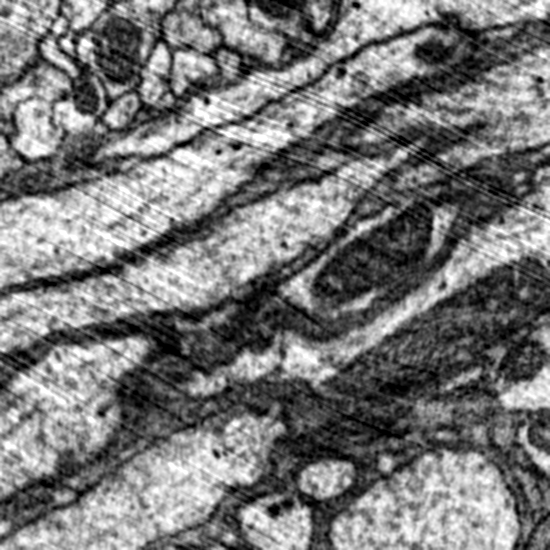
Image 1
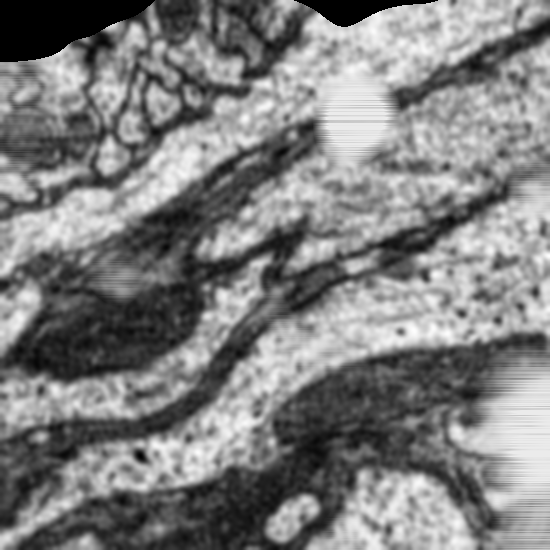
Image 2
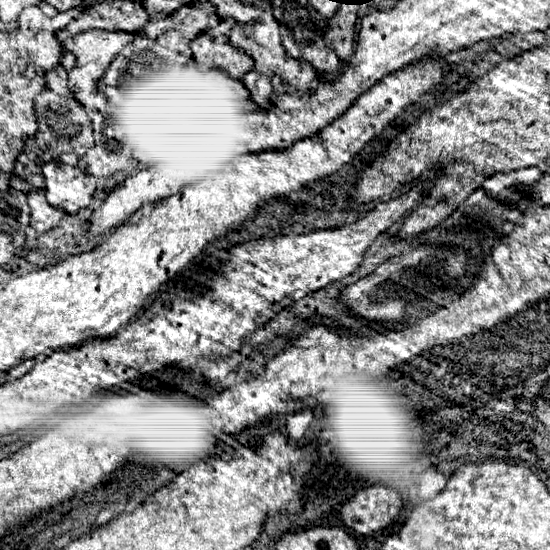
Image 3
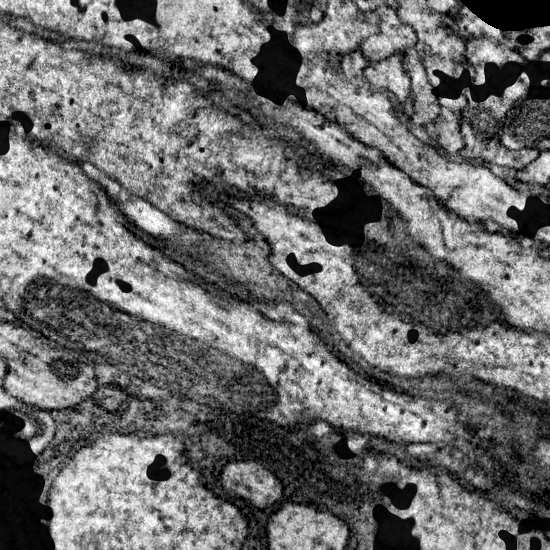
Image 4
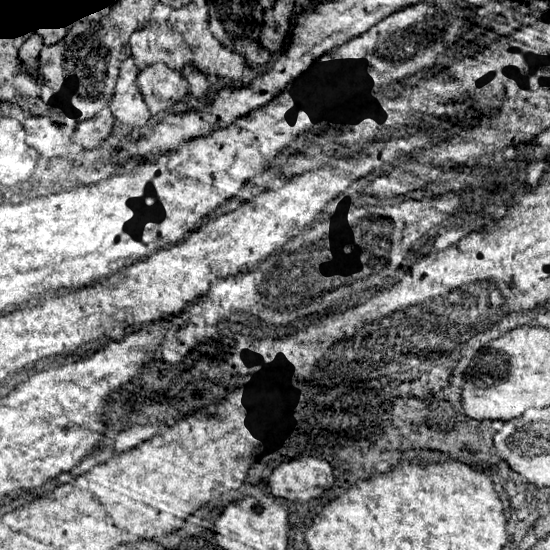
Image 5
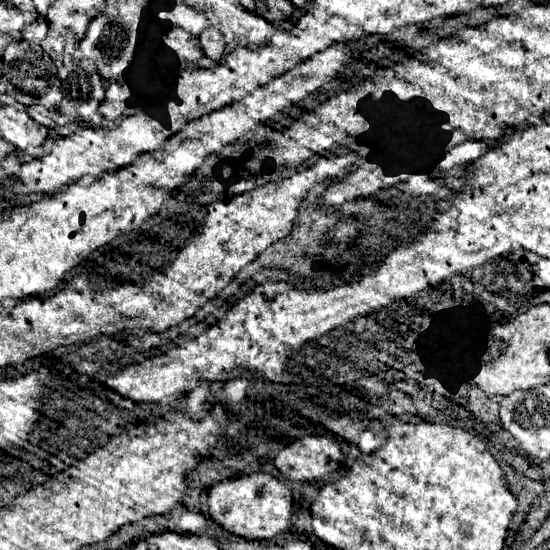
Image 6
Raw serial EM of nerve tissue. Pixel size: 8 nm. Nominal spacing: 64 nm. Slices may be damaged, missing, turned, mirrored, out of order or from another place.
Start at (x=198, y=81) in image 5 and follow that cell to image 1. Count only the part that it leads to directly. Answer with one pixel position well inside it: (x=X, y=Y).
(x=230, y=62)

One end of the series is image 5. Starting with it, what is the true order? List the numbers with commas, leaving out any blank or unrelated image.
5, 1, 3, 6, 4, 2

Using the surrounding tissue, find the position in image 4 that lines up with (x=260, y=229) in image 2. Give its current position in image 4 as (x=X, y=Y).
(x=287, y=189)

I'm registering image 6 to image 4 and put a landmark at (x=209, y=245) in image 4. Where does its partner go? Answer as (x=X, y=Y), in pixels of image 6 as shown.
(x=341, y=217)

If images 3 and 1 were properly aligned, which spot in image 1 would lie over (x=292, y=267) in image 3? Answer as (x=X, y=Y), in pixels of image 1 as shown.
(x=253, y=240)

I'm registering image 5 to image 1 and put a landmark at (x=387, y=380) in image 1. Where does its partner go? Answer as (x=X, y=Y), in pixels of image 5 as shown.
(x=352, y=374)

